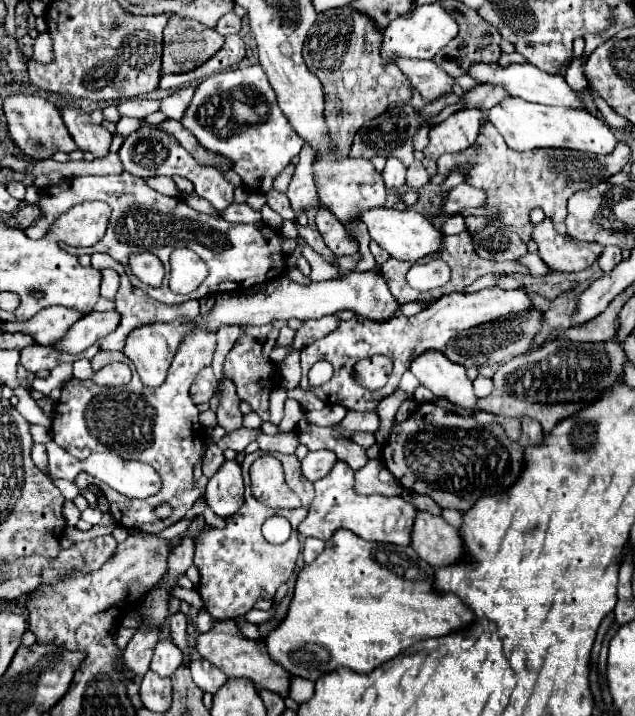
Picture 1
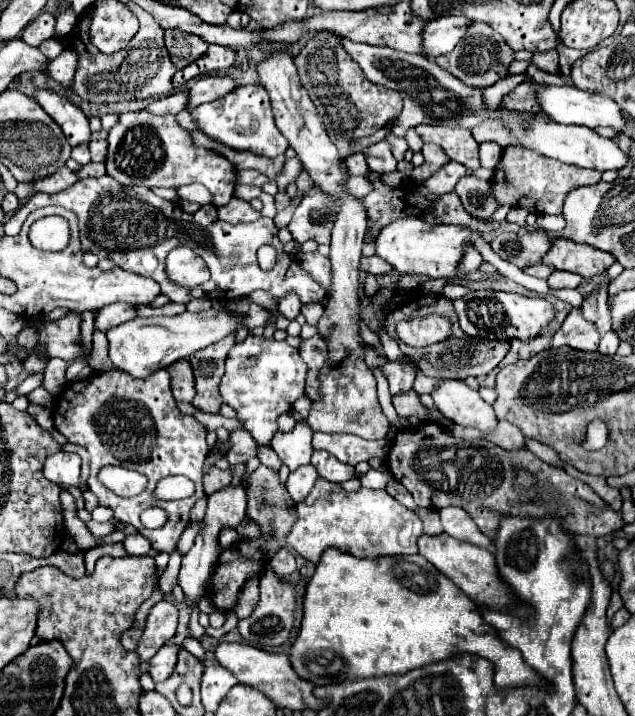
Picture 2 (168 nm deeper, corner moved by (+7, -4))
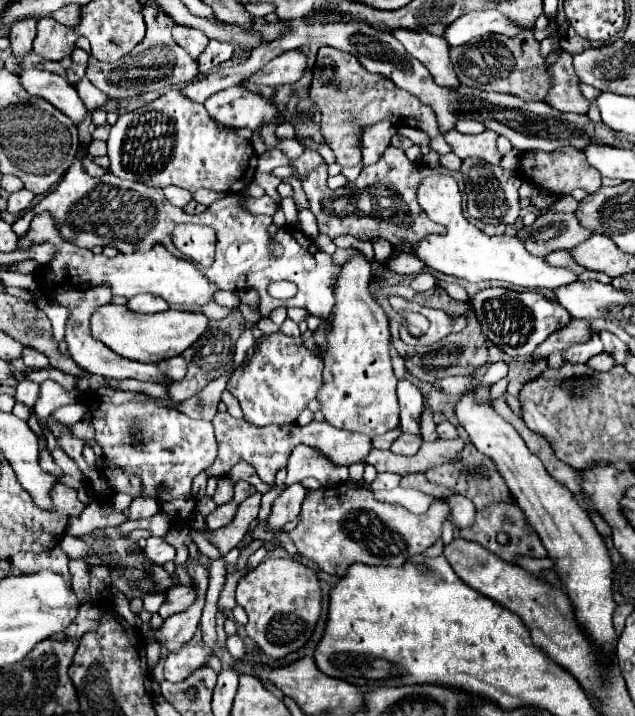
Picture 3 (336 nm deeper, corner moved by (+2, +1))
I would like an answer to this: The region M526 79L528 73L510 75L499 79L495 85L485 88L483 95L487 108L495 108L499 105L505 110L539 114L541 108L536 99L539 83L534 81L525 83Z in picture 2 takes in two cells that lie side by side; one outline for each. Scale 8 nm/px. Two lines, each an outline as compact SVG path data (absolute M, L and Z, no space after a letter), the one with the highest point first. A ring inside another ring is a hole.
M520 73L519 75L510 75L499 79L495 85L485 88L483 91L485 104L487 108L495 108L498 103L503 101L506 95L510 94L511 90L516 86L524 83L528 79L528 73Z
M534 81L521 83L513 88L510 94L506 95L498 105L502 106L505 110L514 112L527 111L539 114L541 108L536 99L538 87L539 83L535 83Z

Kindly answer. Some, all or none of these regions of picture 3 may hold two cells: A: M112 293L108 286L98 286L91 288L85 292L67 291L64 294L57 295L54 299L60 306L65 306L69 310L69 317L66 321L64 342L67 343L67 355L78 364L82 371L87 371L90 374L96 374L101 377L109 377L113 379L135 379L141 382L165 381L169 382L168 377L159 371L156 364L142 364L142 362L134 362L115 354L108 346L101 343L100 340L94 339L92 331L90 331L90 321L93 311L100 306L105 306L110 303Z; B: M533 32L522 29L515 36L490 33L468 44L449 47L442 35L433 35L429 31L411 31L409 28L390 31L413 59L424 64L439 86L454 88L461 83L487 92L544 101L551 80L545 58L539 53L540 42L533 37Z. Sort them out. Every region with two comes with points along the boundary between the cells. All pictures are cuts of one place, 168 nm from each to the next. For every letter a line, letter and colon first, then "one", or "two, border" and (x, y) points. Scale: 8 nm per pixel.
A: one
B: two, border (450, 47), (449, 59), (459, 83)

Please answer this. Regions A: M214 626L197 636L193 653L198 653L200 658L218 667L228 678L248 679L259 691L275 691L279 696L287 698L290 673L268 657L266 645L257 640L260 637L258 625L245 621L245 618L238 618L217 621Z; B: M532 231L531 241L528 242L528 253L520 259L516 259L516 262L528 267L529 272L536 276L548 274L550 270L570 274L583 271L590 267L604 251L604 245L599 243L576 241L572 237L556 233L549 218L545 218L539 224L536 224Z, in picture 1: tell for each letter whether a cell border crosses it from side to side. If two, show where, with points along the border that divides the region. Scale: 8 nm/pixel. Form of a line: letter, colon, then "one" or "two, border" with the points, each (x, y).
A: two, border (236, 620), (235, 623), (238, 628), (246, 636), (256, 640)
B: two, border (531, 240), (535, 245), (538, 256), (550, 269)

